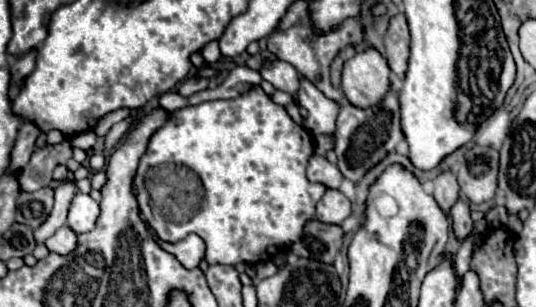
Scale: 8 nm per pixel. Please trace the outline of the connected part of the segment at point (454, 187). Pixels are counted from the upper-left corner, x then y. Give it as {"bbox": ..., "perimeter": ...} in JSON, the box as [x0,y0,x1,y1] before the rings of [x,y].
{"bbox":[434,173,460,215],"perimeter":[[[440,173],[434,179],[434,199],[438,201],[440,209],[448,215],[450,209],[456,205],[460,199],[460,189],[456,183],[456,177],[452,173]]]}

